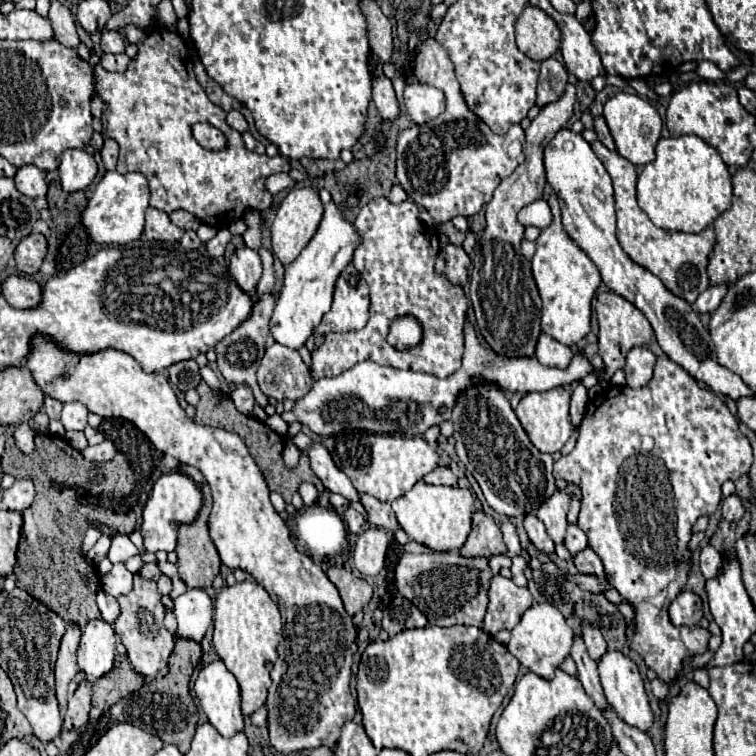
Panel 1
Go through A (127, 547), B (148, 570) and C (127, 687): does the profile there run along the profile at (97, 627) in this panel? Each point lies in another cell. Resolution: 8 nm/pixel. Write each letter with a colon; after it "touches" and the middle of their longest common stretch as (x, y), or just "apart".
A: apart
B: apart
C: touches (109, 672)

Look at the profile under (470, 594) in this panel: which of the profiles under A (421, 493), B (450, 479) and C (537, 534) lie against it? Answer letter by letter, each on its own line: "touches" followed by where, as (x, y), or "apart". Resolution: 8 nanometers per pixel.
A: touches (444, 551)
B: apart
C: apart

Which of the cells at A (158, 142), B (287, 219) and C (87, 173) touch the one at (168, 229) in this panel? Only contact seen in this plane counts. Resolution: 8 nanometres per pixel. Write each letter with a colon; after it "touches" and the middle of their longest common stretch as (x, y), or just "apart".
A: touches (158, 209)
B: apart
C: apart

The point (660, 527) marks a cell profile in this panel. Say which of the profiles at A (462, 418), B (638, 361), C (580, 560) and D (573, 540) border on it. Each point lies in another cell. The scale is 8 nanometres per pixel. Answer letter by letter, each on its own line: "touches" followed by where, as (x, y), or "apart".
A: touches (551, 471)
B: touches (648, 381)
C: touches (599, 559)
D: touches (585, 534)

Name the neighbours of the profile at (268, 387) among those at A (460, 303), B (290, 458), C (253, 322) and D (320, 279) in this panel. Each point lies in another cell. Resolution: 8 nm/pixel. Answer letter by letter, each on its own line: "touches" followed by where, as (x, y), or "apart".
A: touches (310, 374)
B: apart
C: touches (257, 370)
D: touches (284, 345)

